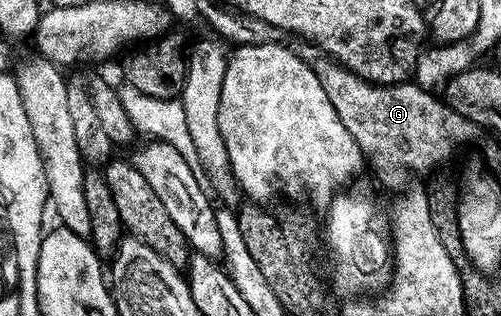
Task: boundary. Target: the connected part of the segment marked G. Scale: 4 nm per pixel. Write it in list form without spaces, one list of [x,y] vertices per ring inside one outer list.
[[[297,42],[292,50],[315,70],[315,78],[319,78],[319,86],[327,90],[327,98],[331,98],[331,106],[335,106],[339,120],[351,130],[351,138],[355,138],[371,168],[373,164],[381,176],[388,174],[389,164],[395,163],[397,156],[411,171],[429,172],[451,159],[456,148],[483,136],[478,124],[463,118],[463,114],[445,103],[440,95],[416,82],[373,84],[338,64],[314,44]]]

